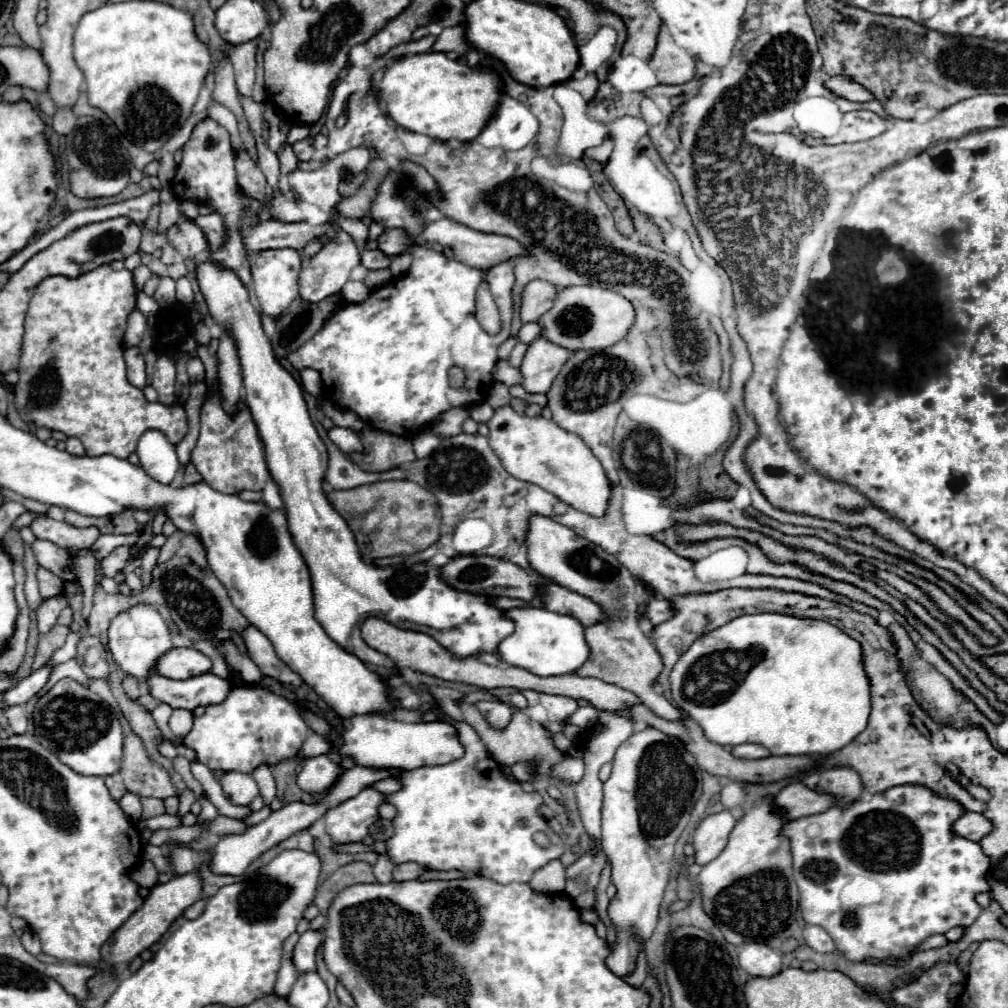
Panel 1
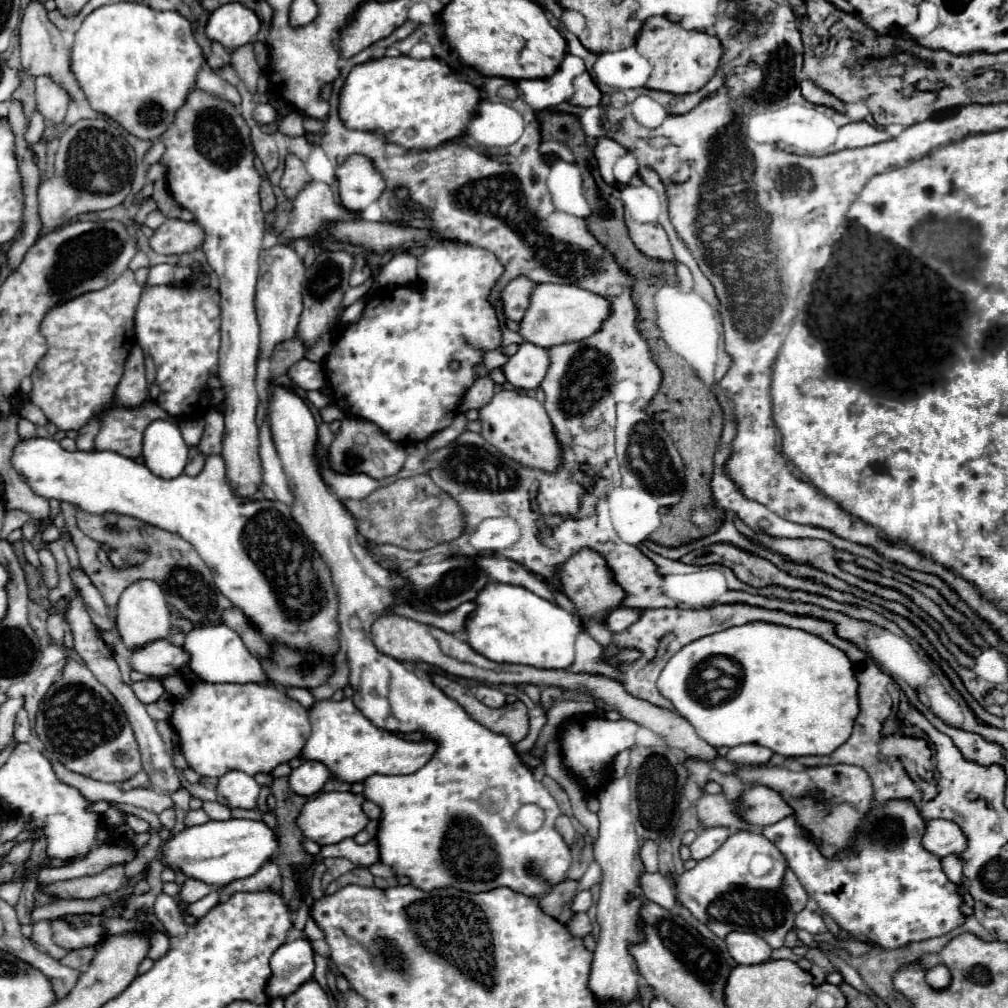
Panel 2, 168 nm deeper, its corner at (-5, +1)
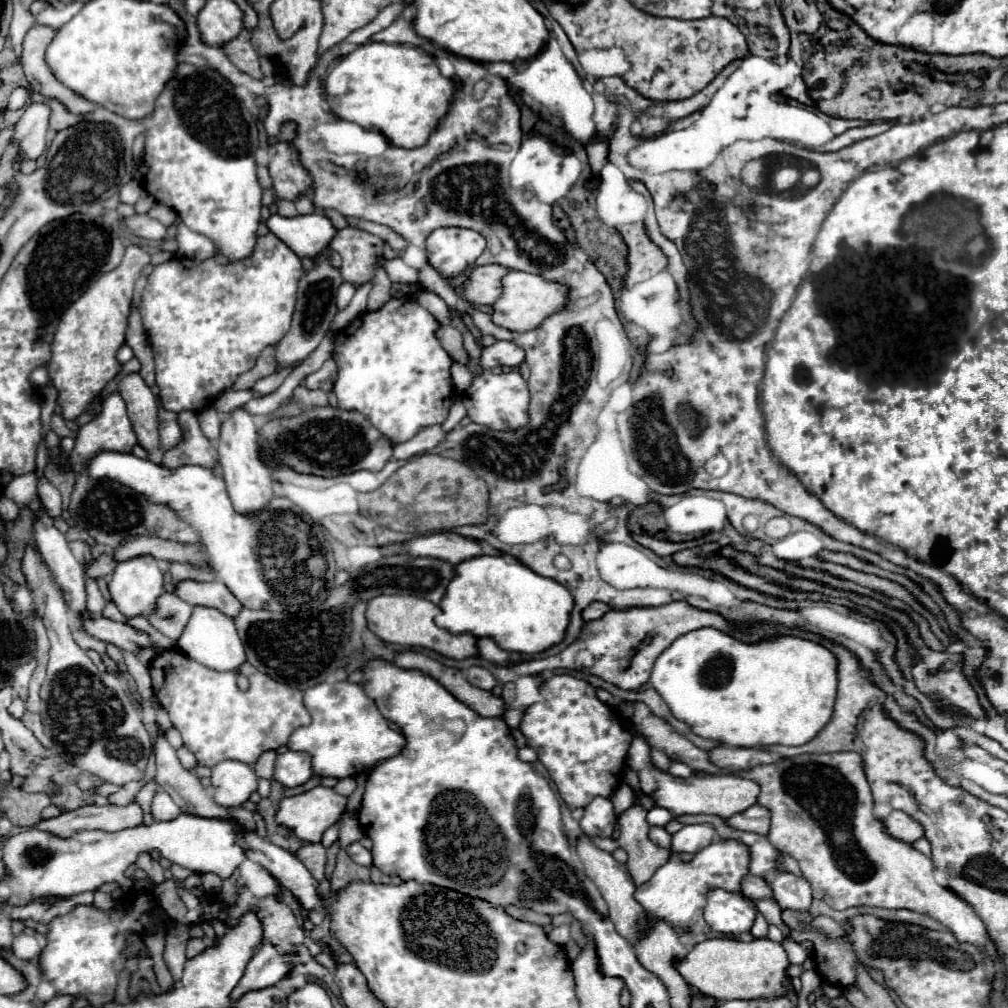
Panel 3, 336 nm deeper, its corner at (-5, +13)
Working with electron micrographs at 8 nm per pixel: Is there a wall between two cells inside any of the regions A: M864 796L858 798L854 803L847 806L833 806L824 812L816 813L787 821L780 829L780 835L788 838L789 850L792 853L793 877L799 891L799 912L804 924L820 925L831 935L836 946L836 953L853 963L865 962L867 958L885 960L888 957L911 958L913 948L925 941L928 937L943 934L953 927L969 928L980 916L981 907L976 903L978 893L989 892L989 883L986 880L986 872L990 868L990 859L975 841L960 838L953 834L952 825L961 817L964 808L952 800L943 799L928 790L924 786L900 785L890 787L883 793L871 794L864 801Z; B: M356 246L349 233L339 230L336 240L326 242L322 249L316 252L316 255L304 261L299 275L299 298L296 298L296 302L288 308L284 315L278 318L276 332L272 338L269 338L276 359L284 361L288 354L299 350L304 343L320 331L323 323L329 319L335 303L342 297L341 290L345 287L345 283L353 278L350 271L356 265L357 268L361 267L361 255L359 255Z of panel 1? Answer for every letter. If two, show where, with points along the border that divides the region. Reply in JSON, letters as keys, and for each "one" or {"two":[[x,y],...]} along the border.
{"A":"one","B":{"two":[[340,294],[332,294],[317,304],[299,298]]}}

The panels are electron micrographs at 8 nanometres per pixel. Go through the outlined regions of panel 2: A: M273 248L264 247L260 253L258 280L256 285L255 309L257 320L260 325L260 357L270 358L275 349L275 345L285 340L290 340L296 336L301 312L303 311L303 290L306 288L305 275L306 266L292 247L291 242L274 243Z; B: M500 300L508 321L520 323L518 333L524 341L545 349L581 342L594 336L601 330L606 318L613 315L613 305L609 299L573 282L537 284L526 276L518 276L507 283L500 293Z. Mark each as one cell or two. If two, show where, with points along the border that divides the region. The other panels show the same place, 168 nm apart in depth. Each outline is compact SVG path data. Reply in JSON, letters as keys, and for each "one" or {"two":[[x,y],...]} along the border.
{"A":"one","B":{"two":[[537,285],[529,293],[528,307],[520,319],[520,323]]}}

